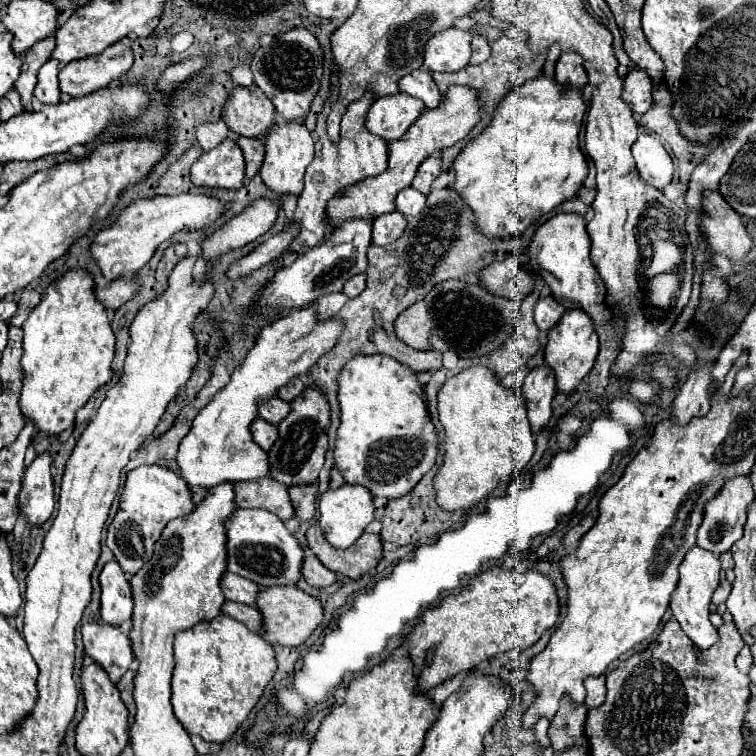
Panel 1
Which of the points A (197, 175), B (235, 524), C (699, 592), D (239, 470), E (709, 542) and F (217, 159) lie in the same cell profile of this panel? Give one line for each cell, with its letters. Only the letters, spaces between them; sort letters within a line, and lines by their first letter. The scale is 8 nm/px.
A F
B
C
D
E

